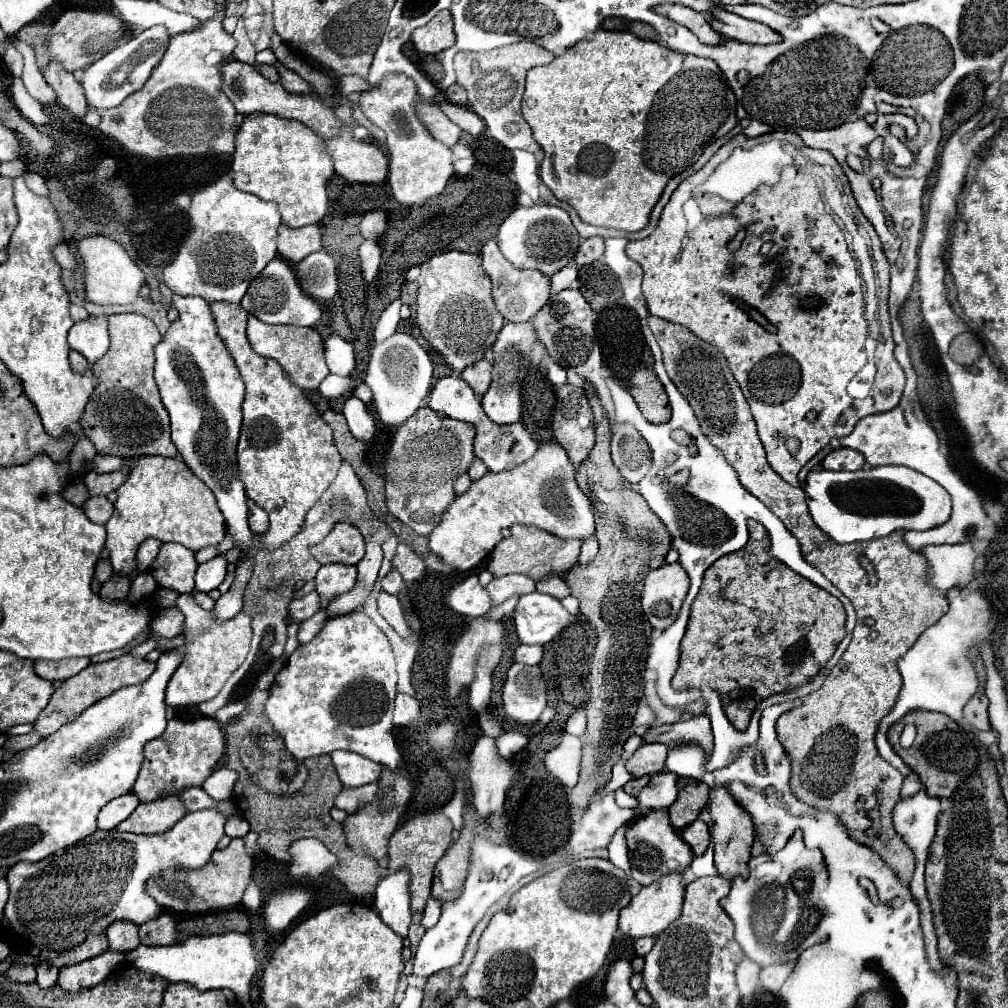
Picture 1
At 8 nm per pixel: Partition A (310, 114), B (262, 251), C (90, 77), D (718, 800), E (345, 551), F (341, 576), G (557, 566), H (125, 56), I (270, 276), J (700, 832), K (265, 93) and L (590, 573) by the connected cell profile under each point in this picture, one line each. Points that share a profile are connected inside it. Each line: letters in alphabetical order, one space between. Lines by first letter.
A K
B
C H
D
E
F
G
I
J
L

